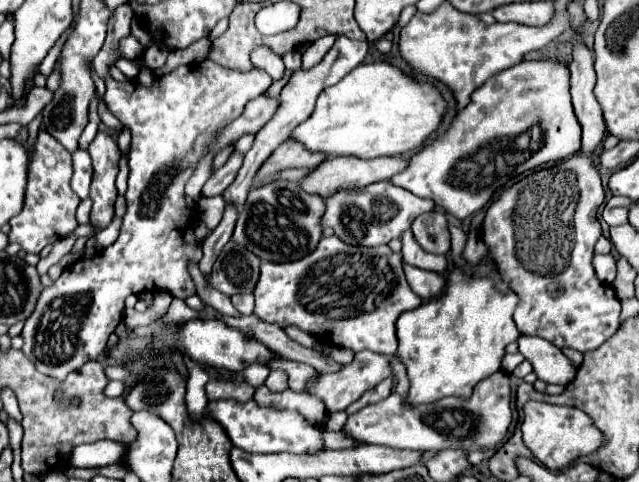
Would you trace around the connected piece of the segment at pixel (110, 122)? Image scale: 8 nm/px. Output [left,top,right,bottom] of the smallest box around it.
[99,100,123,134]

